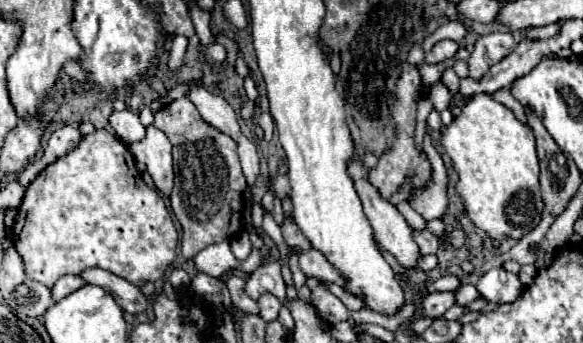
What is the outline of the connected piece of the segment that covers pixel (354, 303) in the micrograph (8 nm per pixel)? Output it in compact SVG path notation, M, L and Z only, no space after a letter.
M324 283L324 285L333 295L338 297L350 311L358 311L365 307L364 302L362 300L349 294L341 287L338 287L338 285L333 283Z

